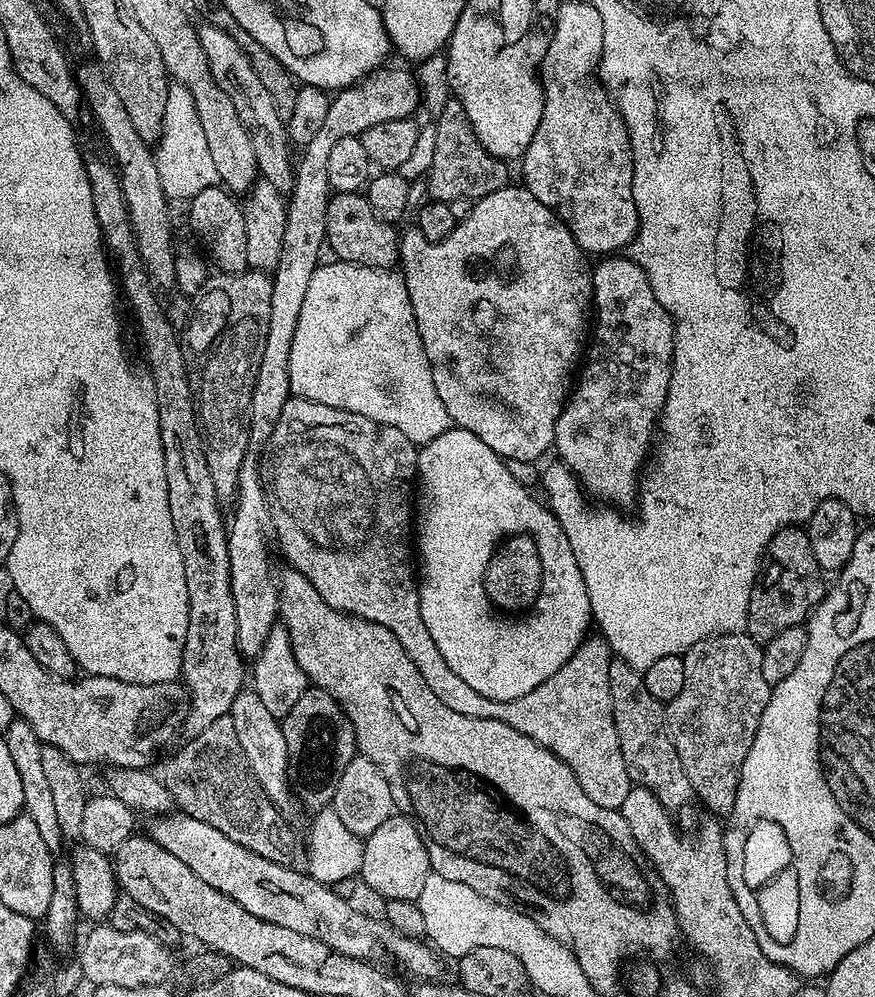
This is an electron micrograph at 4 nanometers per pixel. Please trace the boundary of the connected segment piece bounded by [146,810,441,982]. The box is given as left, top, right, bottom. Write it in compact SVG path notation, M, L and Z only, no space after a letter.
M180 810L153 817L147 823L147 835L158 846L170 851L207 885L228 895L255 917L286 926L302 935L315 936L338 954L354 959L371 961L383 947L390 948L391 954L416 976L417 981L441 979L441 957L423 939L412 940L394 934L383 919L375 920L359 912L351 899L339 897L329 885L316 881L307 871L300 869L299 872L288 864L270 862L270 858L262 858L262 854L254 854L254 850L230 842L222 830L214 830L214 826L193 816L185 816Z

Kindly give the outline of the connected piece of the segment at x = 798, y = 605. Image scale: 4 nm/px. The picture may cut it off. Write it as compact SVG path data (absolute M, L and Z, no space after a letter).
M803 527L780 528L778 534L768 543L766 549L766 563L757 579L756 587L752 590L750 606L748 607L747 635L753 636L758 642L772 640L782 630L790 630L803 625L811 616L812 611L824 599L826 591L825 573L821 572L818 562L814 562L814 550L810 550L810 538Z

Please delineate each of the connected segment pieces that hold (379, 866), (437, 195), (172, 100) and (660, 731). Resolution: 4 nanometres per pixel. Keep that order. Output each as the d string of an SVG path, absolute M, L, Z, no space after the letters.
M393 814L374 834L363 841L364 853L359 872L363 887L377 892L384 900L415 900L419 901L422 886L432 872L432 863L426 854L426 846L421 829L409 817Z
M448 98L444 112L436 120L436 137L432 144L432 165L428 168L428 192L432 200L440 200L444 204L452 204L456 200L475 202L487 192L493 192L509 183L509 165L499 160L494 154L487 152L478 142L478 134L474 134L474 126L470 126L470 118L460 107L460 101Z
M173 83L169 87L166 114L162 118L154 155L158 166L158 178L162 182L162 190L168 195L169 201L192 201L199 191L217 183L214 162L206 146L206 137L202 135L202 122L198 122L198 114L194 110L194 98L190 90L186 90L186 86Z
M614 658L610 662L610 702L612 703L612 713L614 722L618 730L618 746L622 746L622 762L626 762L628 777L633 785L641 788L649 788L658 798L658 802L663 808L667 808L669 813L677 814L683 808L688 808L694 804L694 793L690 778L686 778L686 770L682 770L682 762L674 750L674 742L668 735L668 722L666 719L665 705L650 690L646 690L646 682L641 669L630 666L625 660Z

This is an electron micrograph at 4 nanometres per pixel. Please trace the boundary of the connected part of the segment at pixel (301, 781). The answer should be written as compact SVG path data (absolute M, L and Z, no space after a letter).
M312 686L302 694L302 698L298 698L298 702L294 702L290 714L284 716L282 727L292 794L301 809L309 808L312 814L317 814L331 805L338 778L342 778L342 770L346 770L346 762L357 755L352 724L329 692Z

